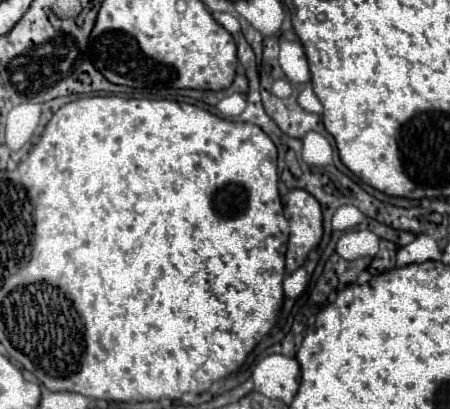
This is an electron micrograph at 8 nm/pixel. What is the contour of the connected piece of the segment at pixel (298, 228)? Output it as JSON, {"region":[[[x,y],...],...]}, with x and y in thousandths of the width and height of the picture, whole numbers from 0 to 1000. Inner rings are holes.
{"region":[[[642,465],[629,479],[629,504],[644,555],[633,660],[647,670],[678,645],[682,621],[713,592],[718,538],[709,494],[682,465]]]}

